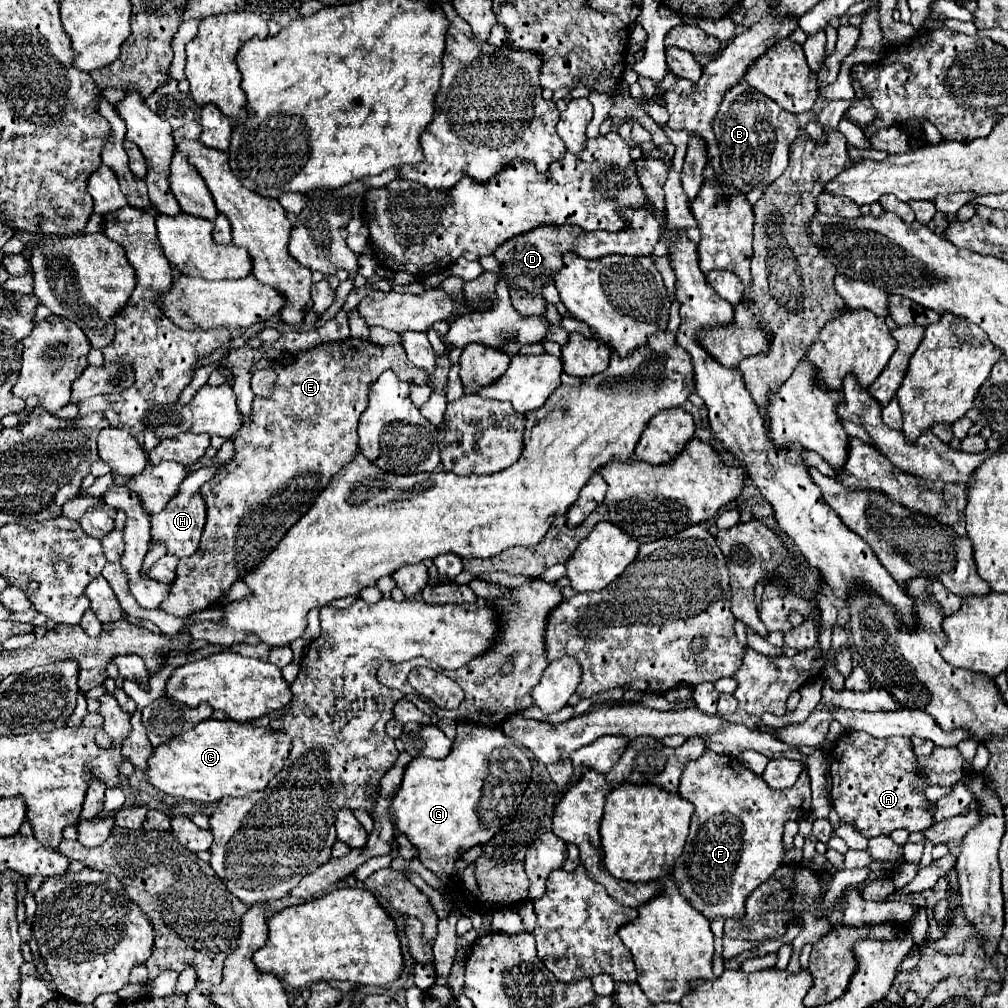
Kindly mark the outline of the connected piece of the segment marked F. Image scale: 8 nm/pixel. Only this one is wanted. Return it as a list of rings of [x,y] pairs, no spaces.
[[[705,750],[701,758],[689,762],[681,776],[679,796],[689,800],[695,806],[691,818],[691,830],[683,848],[683,854],[677,858],[673,868],[673,880],[685,900],[693,904],[705,918],[735,918],[739,920],[745,914],[745,900],[747,896],[763,882],[767,882],[773,872],[783,862],[783,824],[789,818],[801,820],[811,812],[810,778],[806,768],[799,776],[799,780],[785,790],[773,790],[765,784],[765,780],[753,774],[745,764],[741,764],[733,756],[715,754],[713,750]]]

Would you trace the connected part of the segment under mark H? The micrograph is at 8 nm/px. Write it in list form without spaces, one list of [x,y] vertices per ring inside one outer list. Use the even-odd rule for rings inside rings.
[[[213,464],[209,468],[199,468],[199,470],[191,472],[181,482],[181,488],[177,490],[177,496],[173,496],[173,500],[169,500],[169,504],[159,514],[151,516],[151,536],[153,536],[155,542],[167,544],[169,554],[173,554],[177,558],[185,558],[185,556],[191,556],[191,554],[197,552],[199,538],[201,538],[203,526],[205,526],[205,514],[207,514],[207,506],[205,506],[205,500],[201,498],[199,488],[215,476],[219,466],[223,466],[223,464]]]

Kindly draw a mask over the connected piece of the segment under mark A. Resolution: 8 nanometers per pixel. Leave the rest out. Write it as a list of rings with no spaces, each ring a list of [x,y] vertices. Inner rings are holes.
[[[845,732],[833,750],[827,754],[829,760],[829,774],[831,774],[831,802],[835,812],[839,814],[841,822],[851,824],[859,830],[865,838],[891,834],[893,830],[905,828],[907,832],[923,832],[933,824],[933,808],[935,802],[927,800],[925,788],[929,782],[921,776],[921,768],[917,756],[913,754],[911,740],[905,736],[895,738],[873,738],[865,732]]]

